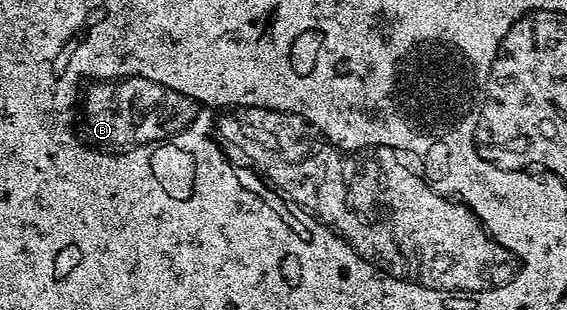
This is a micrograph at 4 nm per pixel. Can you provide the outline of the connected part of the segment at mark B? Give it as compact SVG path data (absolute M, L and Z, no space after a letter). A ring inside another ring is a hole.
M80 75L80 79L76 79L76 96L72 98L72 136L76 139L76 143L80 143L83 151L89 151L91 155L108 155L108 159L121 159L132 155L136 151L156 151L156 79L152 79L152 75Z

